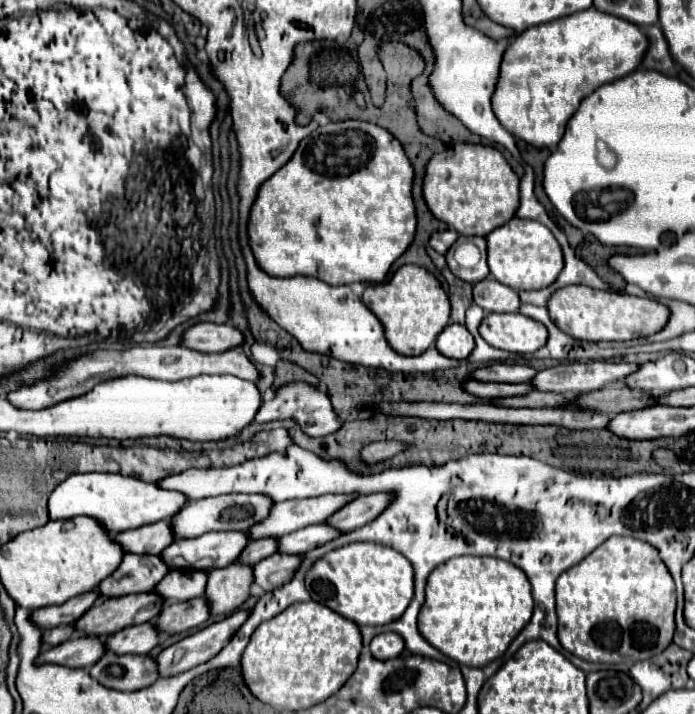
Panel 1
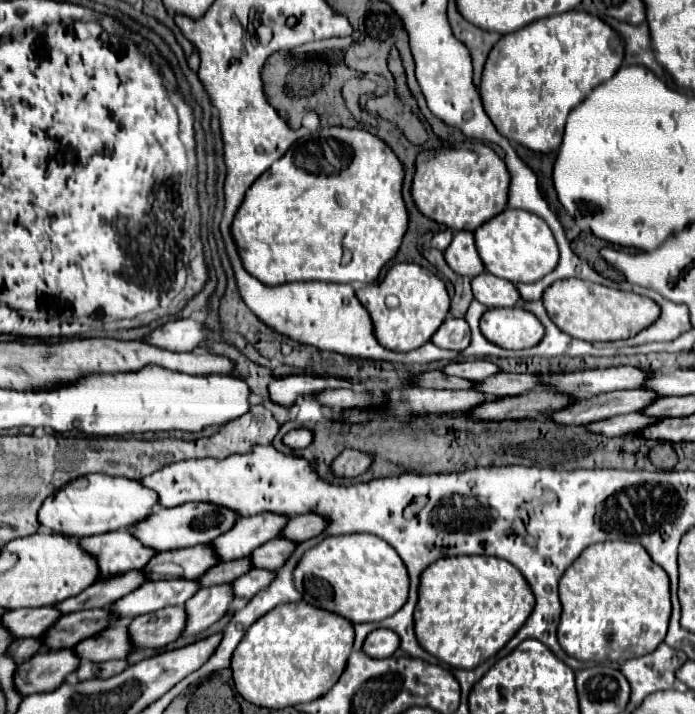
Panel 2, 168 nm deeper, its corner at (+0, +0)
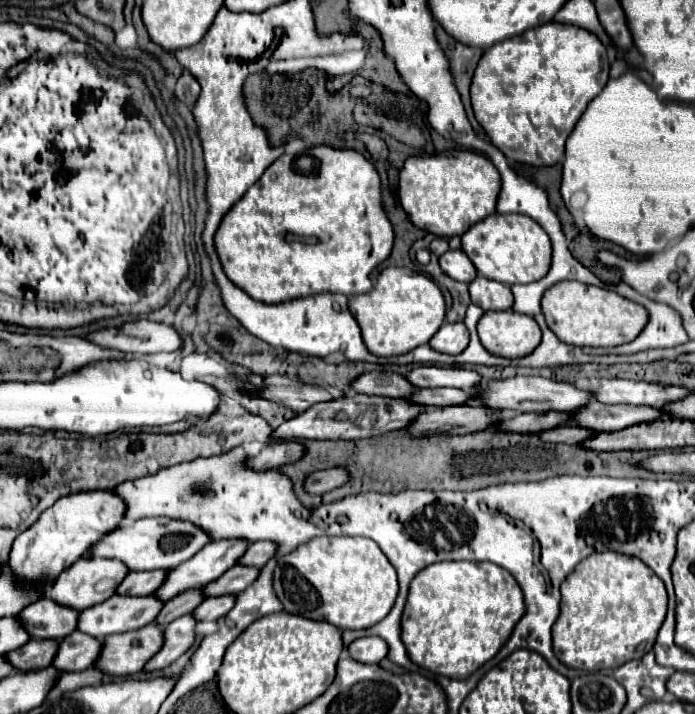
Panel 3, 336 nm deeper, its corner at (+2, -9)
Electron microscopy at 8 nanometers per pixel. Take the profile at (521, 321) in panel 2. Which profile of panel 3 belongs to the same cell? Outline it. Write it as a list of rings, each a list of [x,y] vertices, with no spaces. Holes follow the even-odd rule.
[[[487,311],[477,325],[479,339],[489,353],[499,357],[525,357],[541,341],[533,317],[515,311]]]

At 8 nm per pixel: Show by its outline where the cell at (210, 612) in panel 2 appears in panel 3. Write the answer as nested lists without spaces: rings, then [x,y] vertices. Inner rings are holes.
[[[183,615],[181,619],[175,619],[169,623],[169,627],[163,629],[163,645],[161,651],[157,651],[149,663],[145,663],[143,671],[153,673],[159,669],[169,667],[177,657],[181,657],[195,639],[195,619],[193,615]]]

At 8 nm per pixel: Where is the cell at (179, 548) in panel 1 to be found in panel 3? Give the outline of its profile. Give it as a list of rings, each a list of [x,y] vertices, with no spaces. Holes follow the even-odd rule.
[[[139,571],[129,573],[121,585],[117,587],[117,595],[131,595],[131,597],[143,597],[157,591],[157,585],[163,583],[167,571]]]

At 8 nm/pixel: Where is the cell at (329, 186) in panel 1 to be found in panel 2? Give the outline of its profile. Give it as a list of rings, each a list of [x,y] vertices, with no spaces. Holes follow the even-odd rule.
[[[329,126],[321,128],[315,136],[295,142],[267,174],[253,182],[235,214],[231,232],[235,234],[245,270],[271,286],[301,280],[341,284],[375,282],[381,268],[395,258],[407,232],[409,214],[401,196],[403,176],[403,162],[385,140],[367,130]]]

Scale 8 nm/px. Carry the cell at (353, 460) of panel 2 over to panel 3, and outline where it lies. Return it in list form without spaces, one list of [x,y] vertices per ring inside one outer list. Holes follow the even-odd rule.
[[[335,467],[335,469],[323,469],[323,471],[313,471],[307,475],[303,489],[311,495],[323,495],[327,491],[333,491],[337,487],[341,487],[343,483],[347,483],[349,475],[345,469]]]

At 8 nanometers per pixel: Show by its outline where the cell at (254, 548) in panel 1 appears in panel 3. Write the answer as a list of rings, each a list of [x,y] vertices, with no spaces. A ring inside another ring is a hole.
[[[189,589],[189,591],[183,591],[181,595],[173,597],[169,603],[163,605],[163,609],[159,611],[155,623],[157,623],[159,627],[167,627],[171,621],[175,621],[175,619],[179,619],[179,617],[191,613],[201,601],[203,601],[203,597],[201,597],[201,589]]]

